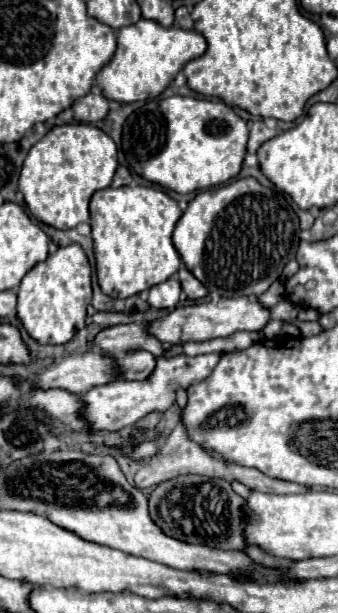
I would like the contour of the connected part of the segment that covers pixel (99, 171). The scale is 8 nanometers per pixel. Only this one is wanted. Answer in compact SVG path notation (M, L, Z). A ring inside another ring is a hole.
M62 124L54 126L30 148L20 172L18 188L36 220L68 230L90 220L88 202L96 190L110 186L116 168L116 144L108 134L90 124Z

